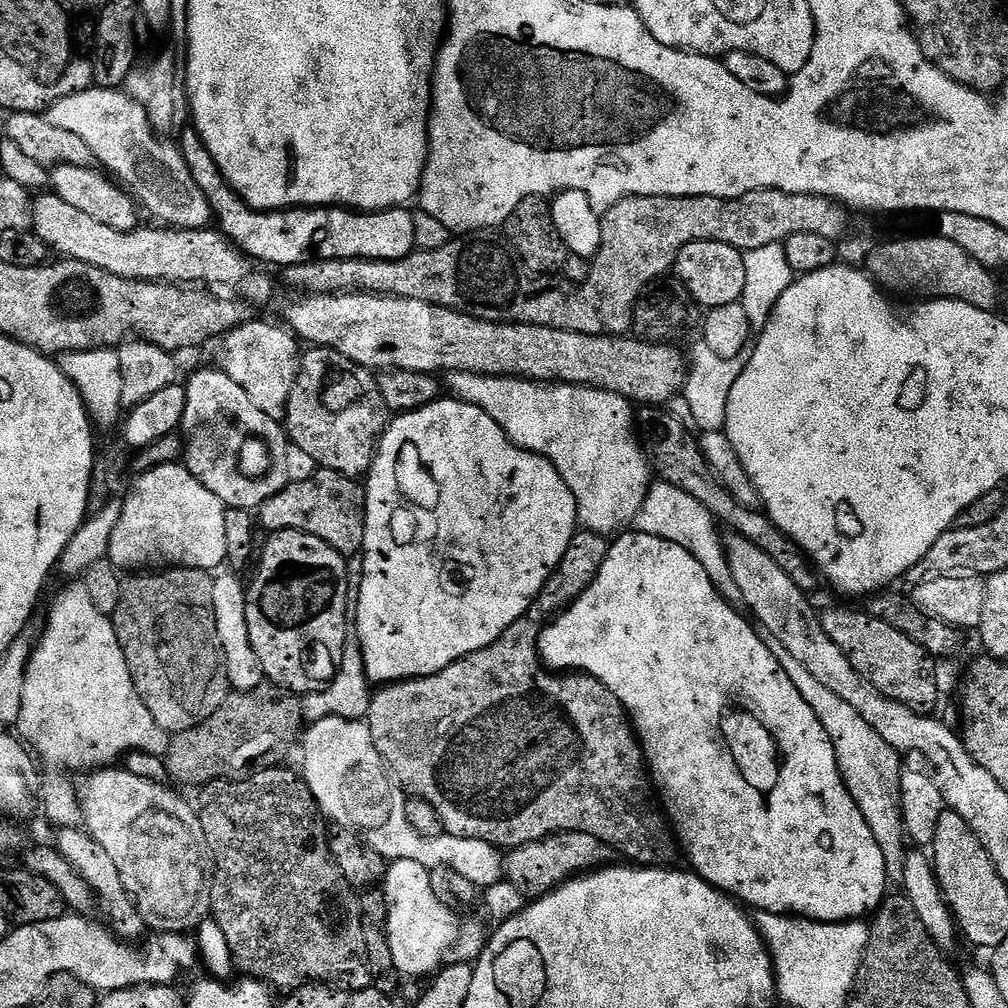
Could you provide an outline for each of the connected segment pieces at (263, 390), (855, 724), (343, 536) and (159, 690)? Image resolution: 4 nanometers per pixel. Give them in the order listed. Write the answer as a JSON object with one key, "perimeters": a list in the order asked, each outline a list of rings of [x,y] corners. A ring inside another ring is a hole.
{"perimeters":[[[[252,318],[247,324],[240,324],[219,337],[216,346],[216,360],[220,363],[217,365],[223,372],[234,378],[242,390],[246,390],[250,402],[254,402],[262,414],[271,420],[283,421],[288,415],[290,394],[300,377],[301,341],[287,327],[279,328],[276,324]]],[[[760,628],[759,638],[765,643],[767,650],[778,659],[782,670],[789,675],[790,682],[797,687],[798,694],[805,699],[810,710],[818,717],[818,722],[826,730],[831,745],[834,746],[835,760],[838,762],[839,772],[843,775],[843,782],[850,790],[851,797],[855,804],[862,810],[862,816],[873,831],[878,843],[889,849],[892,831],[898,828],[900,809],[900,773],[902,771],[901,755],[895,748],[892,748],[877,731],[852,706],[847,705],[838,694],[827,689],[822,682],[816,681],[811,675],[791,657],[787,649],[783,648],[782,642],[774,638],[770,630]]],[[[317,467],[306,482],[290,482],[258,509],[258,524],[269,534],[282,530],[298,530],[322,538],[345,558],[361,555],[364,546],[364,497],[366,488],[359,479]]],[[[169,568],[167,570],[156,570],[151,574],[129,575],[122,583],[121,597],[118,601],[117,609],[110,615],[114,630],[118,634],[118,642],[122,646],[122,654],[126,654],[126,666],[130,670],[130,678],[138,690],[138,698],[142,698],[146,710],[150,710],[150,718],[154,718],[154,722],[158,722],[158,726],[162,726],[162,730],[169,734],[197,728],[202,722],[209,720],[222,706],[222,702],[226,702],[230,691],[226,658],[224,657],[223,651],[216,650],[216,652],[211,652],[208,649],[208,639],[211,637],[213,639],[217,635],[213,591],[218,587],[218,584],[216,580],[212,581],[212,578],[214,578],[212,572],[203,572],[200,568]]]]}

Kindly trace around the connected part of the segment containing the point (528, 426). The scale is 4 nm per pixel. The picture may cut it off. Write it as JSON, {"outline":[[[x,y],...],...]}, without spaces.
{"outline":[[[450,372],[446,376],[446,388],[448,388],[453,397],[457,400],[465,400],[467,404],[478,406],[482,410],[486,410],[486,414],[490,414],[490,418],[494,418],[494,422],[498,422],[498,426],[502,426],[502,430],[511,440],[513,440],[519,448],[524,452],[533,452],[539,456],[544,456],[558,470],[558,474],[562,474],[562,482],[566,482],[566,486],[570,486],[570,494],[574,494],[574,502],[576,503],[577,521],[589,532],[599,532],[601,534],[616,534],[621,531],[635,519],[637,513],[640,512],[641,505],[650,487],[650,465],[648,458],[644,454],[638,439],[638,429],[634,423],[634,405],[631,400],[622,398],[613,392],[607,392],[601,388],[587,388],[582,384],[542,384],[539,380],[521,380],[519,376],[479,376],[477,372]]]}

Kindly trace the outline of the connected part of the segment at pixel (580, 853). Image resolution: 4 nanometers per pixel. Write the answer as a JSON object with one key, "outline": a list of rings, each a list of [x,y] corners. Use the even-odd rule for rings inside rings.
{"outline":[[[559,832],[511,849],[504,861],[504,874],[506,880],[516,886],[525,898],[539,898],[581,874],[611,865],[615,861],[612,859],[617,859],[617,856],[615,848],[608,848],[606,842],[598,842],[594,834]]]}

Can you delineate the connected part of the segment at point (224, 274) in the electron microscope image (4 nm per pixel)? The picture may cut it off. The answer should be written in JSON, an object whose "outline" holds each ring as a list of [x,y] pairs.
{"outline":[[[55,194],[35,197],[32,205],[32,228],[36,237],[45,244],[53,253],[61,257],[86,262],[90,266],[96,266],[98,270],[104,270],[110,274],[116,274],[118,278],[127,280],[151,280],[177,286],[207,286],[212,290],[228,290],[224,288],[237,288],[239,295],[245,301],[253,305],[264,304],[272,296],[272,280],[263,276],[260,272],[252,272],[253,265],[247,256],[236,245],[225,240],[216,230],[173,230],[167,226],[152,226],[145,228],[139,226],[132,232],[119,232],[104,226],[97,219],[90,218],[77,207],[70,206],[62,198]]]}

